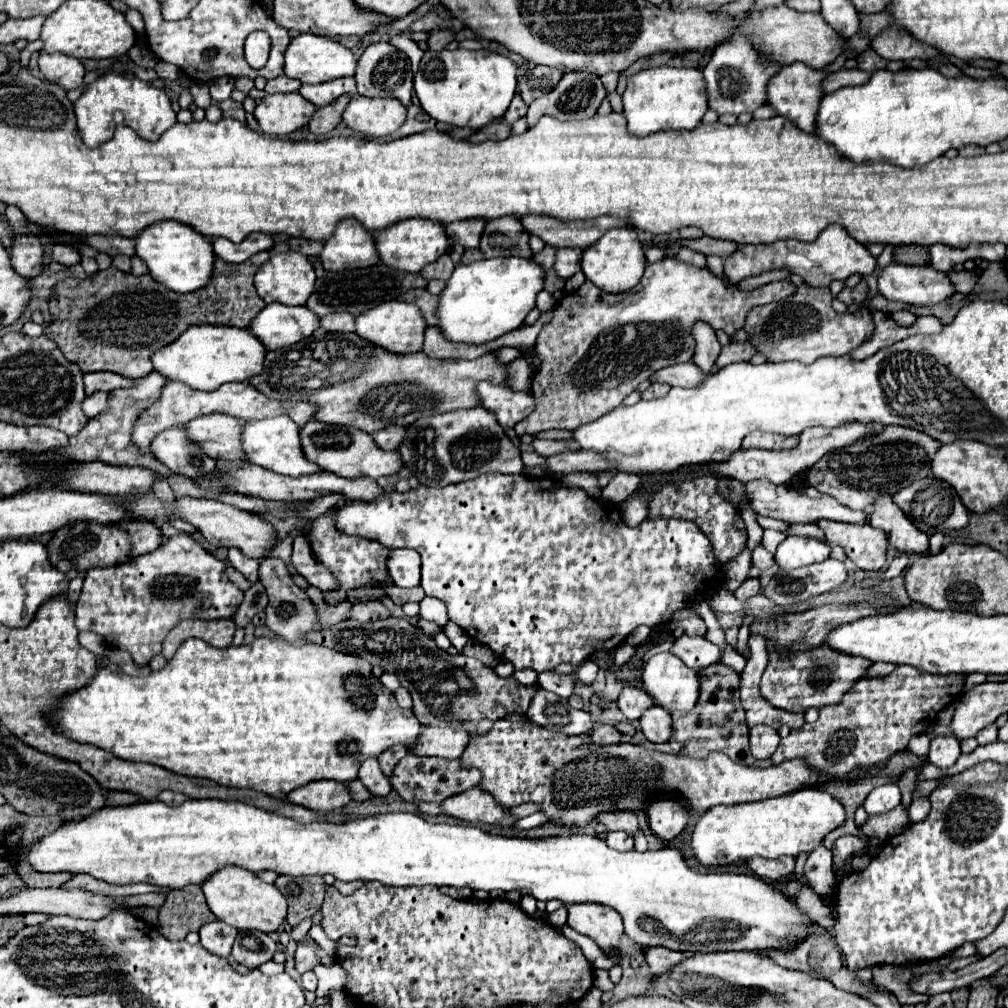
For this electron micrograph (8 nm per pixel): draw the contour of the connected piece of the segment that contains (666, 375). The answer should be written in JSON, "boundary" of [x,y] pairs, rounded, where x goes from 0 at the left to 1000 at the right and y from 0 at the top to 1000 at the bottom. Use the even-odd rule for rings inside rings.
{"boundary":[[[678,359],[678,361],[670,361],[670,363],[662,363],[658,367],[654,367],[652,371],[648,371],[648,379],[660,379],[664,383],[678,383],[678,385],[689,385],[693,383],[701,373],[705,373],[705,369],[697,369],[693,365],[689,365],[689,359]]]}

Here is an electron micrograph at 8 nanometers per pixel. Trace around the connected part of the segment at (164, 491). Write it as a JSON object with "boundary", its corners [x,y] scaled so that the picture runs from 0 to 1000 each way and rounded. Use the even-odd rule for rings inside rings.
{"boundary":[[[159,474],[155,478],[153,488],[160,494],[160,496],[164,496],[164,498],[172,498],[174,495],[174,491],[165,474]]]}

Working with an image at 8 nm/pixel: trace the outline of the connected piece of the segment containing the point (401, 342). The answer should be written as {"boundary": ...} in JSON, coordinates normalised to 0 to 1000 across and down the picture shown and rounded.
{"boundary":[[[386,298],[380,300],[352,315],[352,331],[356,331],[360,337],[388,349],[388,351],[410,351],[416,349],[420,343],[420,329],[424,321],[412,302]]]}

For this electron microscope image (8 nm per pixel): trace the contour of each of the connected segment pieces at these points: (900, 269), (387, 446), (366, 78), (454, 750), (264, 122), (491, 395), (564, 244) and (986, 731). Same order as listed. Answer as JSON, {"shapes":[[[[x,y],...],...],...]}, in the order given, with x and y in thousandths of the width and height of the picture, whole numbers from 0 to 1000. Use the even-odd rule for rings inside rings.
{"shapes":[[[[890,260],[874,268],[870,286],[880,298],[904,304],[932,302],[947,290],[939,272],[928,270],[924,264],[898,264]]],[[[384,423],[380,427],[374,427],[368,431],[372,440],[378,444],[378,446],[394,446],[394,442],[398,440],[400,433],[402,433],[402,425],[400,423]]],[[[382,40],[366,44],[362,48],[362,52],[356,58],[352,81],[354,81],[354,91],[360,95],[386,95],[386,97],[394,97],[400,105],[408,103],[408,93],[410,93],[408,62],[402,52],[396,52],[396,48],[388,46]]],[[[459,716],[451,720],[420,720],[416,734],[406,740],[406,746],[416,750],[434,750],[453,754],[465,736],[465,726]]],[[[265,93],[253,107],[259,129],[267,135],[283,135],[303,127],[313,113],[313,105],[295,93]]],[[[481,377],[475,379],[471,387],[477,397],[477,403],[483,405],[487,411],[491,411],[497,425],[509,425],[509,421],[523,415],[531,405],[531,399],[525,387],[509,389],[501,383],[487,381]]],[[[519,214],[517,222],[527,234],[535,234],[541,242],[549,246],[576,246],[576,248],[594,238],[594,234],[598,234],[604,226],[624,224],[622,218],[612,218],[608,214],[570,220],[557,220],[547,214]]],[[[983,718],[983,720],[979,720],[979,722],[975,722],[969,730],[969,736],[971,736],[971,740],[977,740],[977,738],[983,738],[983,736],[987,736],[989,734],[989,720],[987,718]]]]}

